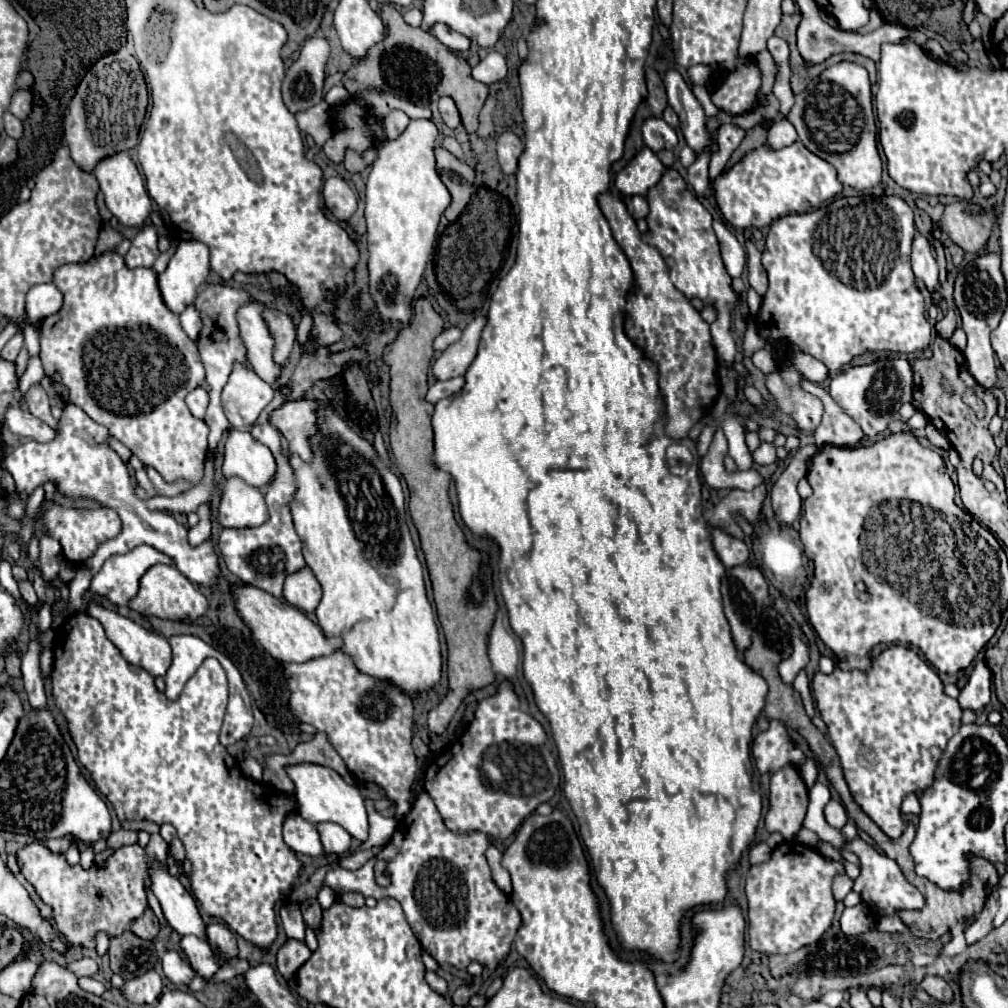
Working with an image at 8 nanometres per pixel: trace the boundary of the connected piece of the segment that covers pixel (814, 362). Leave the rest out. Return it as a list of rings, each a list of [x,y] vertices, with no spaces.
[[[794,355],[794,359],[790,359],[790,363],[810,381],[814,383],[824,383],[828,379],[828,369],[822,361],[810,357],[810,355]]]

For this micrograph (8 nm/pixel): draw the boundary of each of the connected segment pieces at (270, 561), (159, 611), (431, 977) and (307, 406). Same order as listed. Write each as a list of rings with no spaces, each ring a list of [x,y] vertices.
[[[254,425],[250,429],[250,433],[272,451],[272,455],[278,463],[278,471],[266,493],[266,505],[270,511],[270,519],[264,525],[254,527],[254,529],[224,529],[218,537],[218,549],[222,553],[226,567],[234,575],[238,575],[244,583],[264,589],[274,597],[282,597],[282,583],[284,583],[286,575],[294,573],[306,565],[304,557],[302,557],[302,543],[294,531],[294,525],[290,519],[290,509],[288,509],[288,503],[294,495],[294,471],[288,463],[288,455],[282,451],[280,435],[272,425]]]
[[[156,563],[152,565],[140,579],[140,589],[134,599],[130,599],[128,607],[140,615],[152,615],[158,619],[172,619],[172,621],[192,621],[204,615],[208,603],[206,597],[200,593],[200,589],[190,583],[176,567]]]
[[[426,971],[424,973],[424,979],[426,979],[426,983],[432,987],[432,989],[436,989],[438,993],[446,993],[446,981],[438,975],[438,973],[434,973],[434,971]]]
[[[288,401],[280,409],[272,413],[272,425],[282,431],[282,435],[288,439],[288,451],[300,455],[302,459],[310,459],[310,435],[316,431],[316,419],[314,409],[324,403],[320,401]]]

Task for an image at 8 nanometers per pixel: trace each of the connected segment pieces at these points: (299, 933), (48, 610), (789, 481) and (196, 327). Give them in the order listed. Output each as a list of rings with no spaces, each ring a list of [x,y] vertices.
[[[288,903],[280,909],[280,919],[282,919],[282,927],[286,931],[286,935],[290,939],[296,939],[296,941],[304,941],[304,935],[306,935],[306,925],[304,925],[304,919],[302,919],[302,913],[300,913],[300,907],[296,903]]]
[[[44,603],[38,615],[38,627],[40,631],[46,631],[50,629],[50,625],[52,625],[52,603]]]
[[[808,445],[798,449],[798,453],[792,457],[786,471],[780,475],[780,479],[772,487],[772,509],[776,513],[776,521],[780,525],[792,525],[800,517],[800,505],[802,499],[798,495],[798,481],[806,475],[810,459],[818,453],[816,445]]]
[[[190,305],[182,315],[180,315],[180,325],[184,329],[184,333],[190,337],[190,339],[196,339],[200,329],[202,329],[202,319],[198,315],[198,311],[194,311],[194,305]]]

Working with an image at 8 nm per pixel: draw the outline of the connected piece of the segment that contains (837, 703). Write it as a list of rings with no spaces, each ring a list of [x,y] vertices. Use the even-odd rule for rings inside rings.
[[[894,645],[882,651],[868,673],[862,671],[840,671],[834,669],[832,675],[814,675],[814,699],[822,721],[828,729],[828,739],[838,753],[844,779],[850,787],[854,801],[864,809],[864,813],[892,839],[900,837],[904,831],[904,821],[900,813],[902,799],[914,791],[922,793],[934,779],[934,769],[946,749],[946,743],[960,729],[962,709],[956,699],[944,695],[944,683],[938,673],[928,667],[928,663],[914,651]]]

